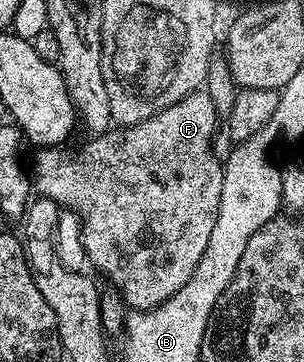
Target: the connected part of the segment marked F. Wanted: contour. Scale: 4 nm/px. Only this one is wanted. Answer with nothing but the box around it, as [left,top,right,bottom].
[31,90,225,312]

